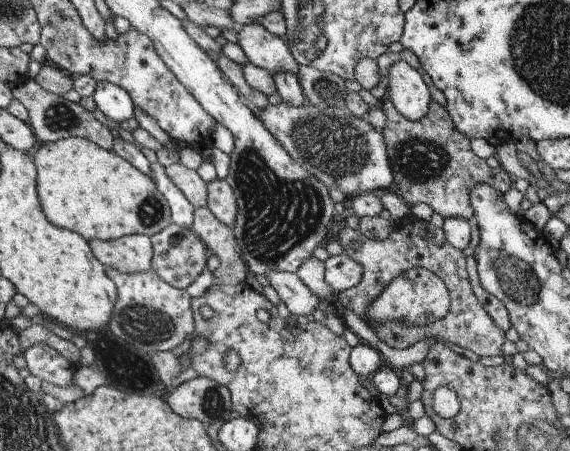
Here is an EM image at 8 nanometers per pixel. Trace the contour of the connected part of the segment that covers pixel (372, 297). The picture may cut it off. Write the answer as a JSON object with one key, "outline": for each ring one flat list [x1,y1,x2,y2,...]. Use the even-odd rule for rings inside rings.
{"outline":[[410,215,400,221,394,231,382,241,368,239,359,228,351,229,348,226,342,227,338,231,335,240,343,248,343,254,348,255,350,259,354,259,356,263,362,265,363,269,362,279,360,279,358,285,354,285,354,287,350,287,344,292,339,292,337,294,338,300,344,307,344,311,346,309,351,310,358,318,363,319,386,345,397,349,407,349,418,341,431,342,431,338,437,337,463,349,468,349,480,358,496,357,502,354,502,343,507,341,505,333,494,324,490,315,477,301,468,279,467,257,463,254,463,251,455,249,448,243,443,229,438,229,429,222],[354,241,360,247,353,251,352,243],[418,266,432,271,444,281,450,295,450,311,448,311,446,317,442,317,434,323,428,323,428,325,402,325,400,321,386,321,386,323,380,325,376,321,370,321,366,311,378,299,378,295,381,295,396,277,399,277,408,269]]}

